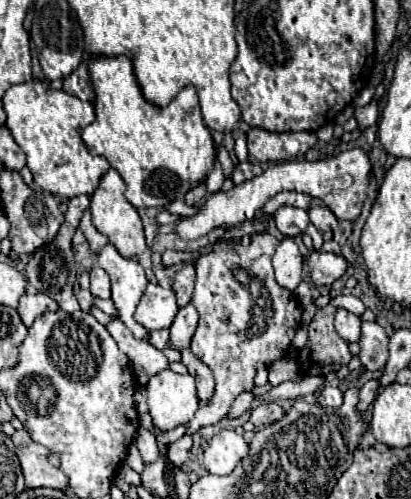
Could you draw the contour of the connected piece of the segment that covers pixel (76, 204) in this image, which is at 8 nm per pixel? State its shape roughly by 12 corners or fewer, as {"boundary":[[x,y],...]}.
{"boundary":[[72,197],[58,239],[30,255],[28,283],[66,313],[74,297],[72,233],[90,205]]}

